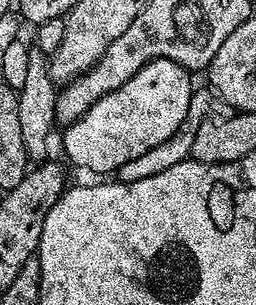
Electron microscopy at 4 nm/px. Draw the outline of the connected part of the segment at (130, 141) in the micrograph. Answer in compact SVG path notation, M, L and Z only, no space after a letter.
M169 59L150 61L129 83L97 99L81 119L62 130L64 155L79 169L114 174L129 159L137 159L157 147L157 143L165 143L181 127L189 111L193 96L191 77L188 69Z

